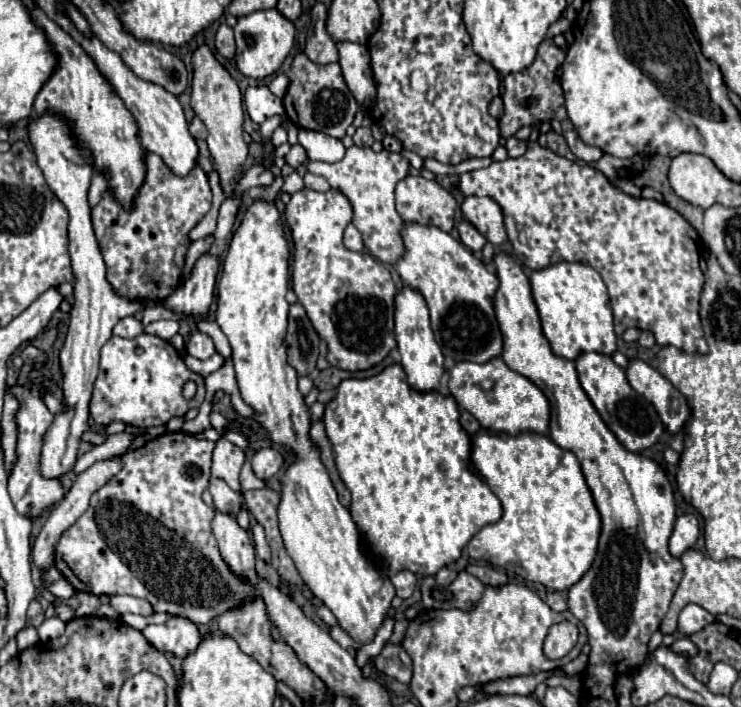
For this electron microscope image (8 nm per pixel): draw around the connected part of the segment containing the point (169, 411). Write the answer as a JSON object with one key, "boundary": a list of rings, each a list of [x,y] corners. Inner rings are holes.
{"boundary":[[[140,334],[134,340],[112,336],[102,346],[100,356],[100,372],[90,400],[90,413],[96,424],[107,426],[114,420],[122,420],[138,424],[138,428],[164,426],[170,418],[184,416],[190,408],[200,408],[204,402],[204,378],[184,364],[170,342],[154,334]],[[136,346],[142,348],[142,354],[136,354]],[[186,380],[198,384],[198,394],[192,400],[182,398]]]}

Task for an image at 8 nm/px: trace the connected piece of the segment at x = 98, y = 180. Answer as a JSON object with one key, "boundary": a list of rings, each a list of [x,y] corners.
{"boundary":[[[96,172],[92,176],[92,186],[90,186],[90,192],[88,192],[88,200],[90,200],[90,206],[96,206],[102,198],[102,192],[108,188],[108,176],[104,172]]]}

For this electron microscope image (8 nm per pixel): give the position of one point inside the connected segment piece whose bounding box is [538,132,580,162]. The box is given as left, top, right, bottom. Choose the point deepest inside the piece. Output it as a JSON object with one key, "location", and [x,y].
{"location":[556,143]}

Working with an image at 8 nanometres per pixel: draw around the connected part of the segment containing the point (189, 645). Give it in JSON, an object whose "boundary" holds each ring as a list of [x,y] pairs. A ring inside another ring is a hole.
{"boundary":[[[180,616],[178,618],[170,618],[164,624],[148,624],[142,630],[142,634],[158,650],[162,650],[162,652],[172,650],[180,658],[184,654],[192,652],[200,642],[198,626],[192,624],[190,620],[180,620]]]}

